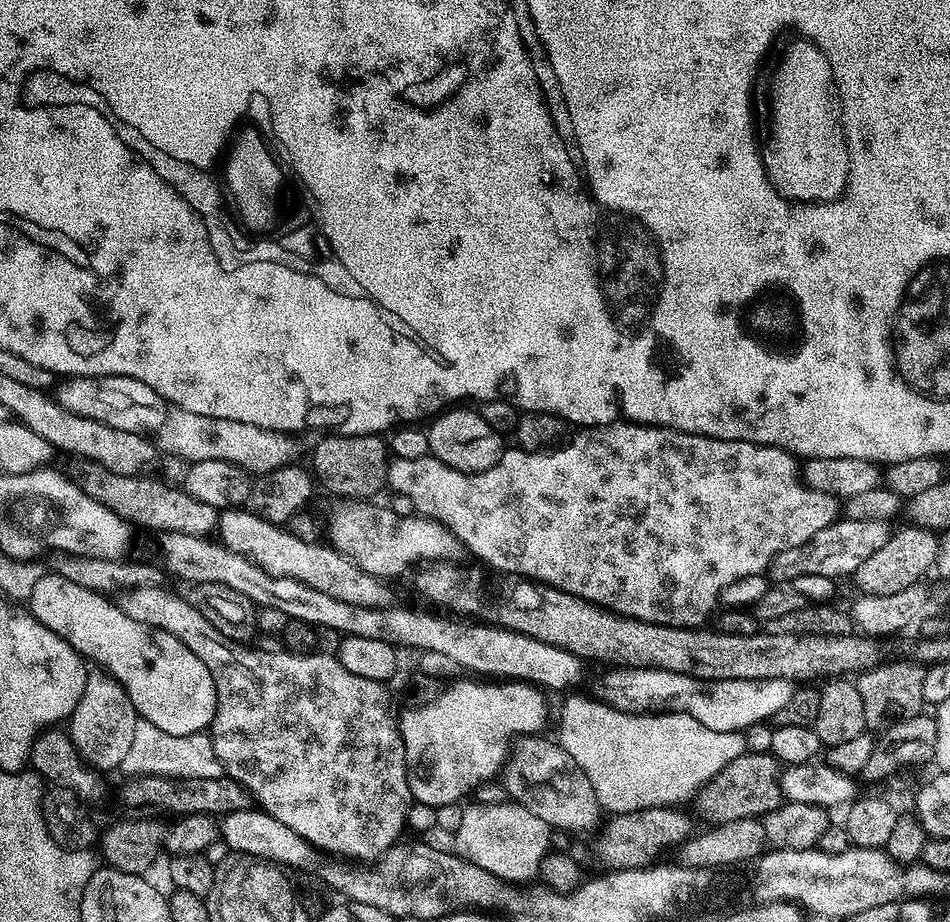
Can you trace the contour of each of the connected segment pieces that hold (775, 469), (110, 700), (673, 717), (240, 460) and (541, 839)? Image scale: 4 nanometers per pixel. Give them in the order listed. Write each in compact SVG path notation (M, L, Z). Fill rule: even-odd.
M627 418L577 433L563 446L550 452L525 452L519 446L509 447L501 454L500 461L485 472L459 472L431 454L422 458L393 459L388 465L387 487L393 488L393 493L410 498L413 509L419 515L446 526L464 543L469 553L472 551L476 555L473 557L479 563L495 571L510 572L513 576L522 576L538 584L549 584L551 588L560 588L563 592L589 600L591 604L609 608L619 616L679 628L707 625L712 611L714 616L721 607L728 586L738 582L738 578L767 573L780 555L810 542L818 530L826 530L826 526L834 523L842 512L842 504L837 497L807 484L802 475L801 461L784 448L741 440L723 440L717 436L660 428L656 424L637 424Z
M100 670L91 671L80 703L68 719L68 733L84 763L102 774L123 765L139 720L136 707L116 679Z
M576 694L564 696L564 705L560 708L558 743L566 750L566 754L570 754L570 758L574 758L574 762L578 762L580 771L586 774L586 778L590 778L605 813L619 814L664 805L683 805L683 800L688 800L691 796L693 799L704 785L711 783L725 766L746 751L744 732L710 730L710 726L704 726L684 712L624 712L623 709L591 695L572 695Z
M172 408L158 433L161 449L174 452L187 462L218 458L218 462L234 462L253 474L271 474L279 468L295 465L300 460L300 444L295 435L250 426L250 422L234 422L230 418L210 418L190 414L190 410Z
M515 802L508 804L476 804L465 807L462 828L454 835L454 851L457 856L469 860L474 866L480 866L490 874L498 877L501 882L508 880L528 880L531 876L539 877L544 860L547 859L552 847L552 836L554 829L538 814L530 814L530 810L520 807Z

